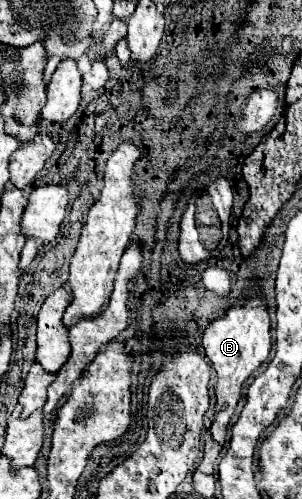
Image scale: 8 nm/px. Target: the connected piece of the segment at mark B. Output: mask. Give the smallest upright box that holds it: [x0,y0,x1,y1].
[202,288,272,428]

